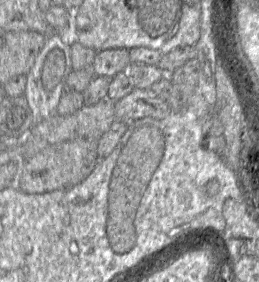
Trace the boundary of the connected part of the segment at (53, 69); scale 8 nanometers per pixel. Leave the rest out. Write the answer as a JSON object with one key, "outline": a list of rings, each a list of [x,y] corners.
{"outline":[[[58,33],[48,35],[33,67],[27,73],[24,96],[32,112],[33,125],[48,119],[56,113],[59,101],[65,92],[66,79],[73,70],[70,47],[74,41],[72,37],[61,36]]]}

